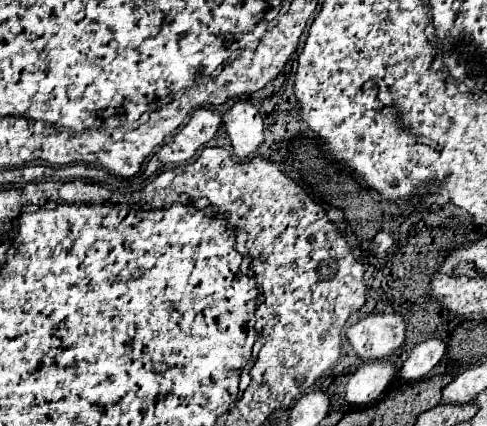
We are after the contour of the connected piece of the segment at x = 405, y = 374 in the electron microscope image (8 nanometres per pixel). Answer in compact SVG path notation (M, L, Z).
M430 338L426 342L420 342L400 366L398 376L402 380L422 380L442 360L444 352L446 344L440 338Z

